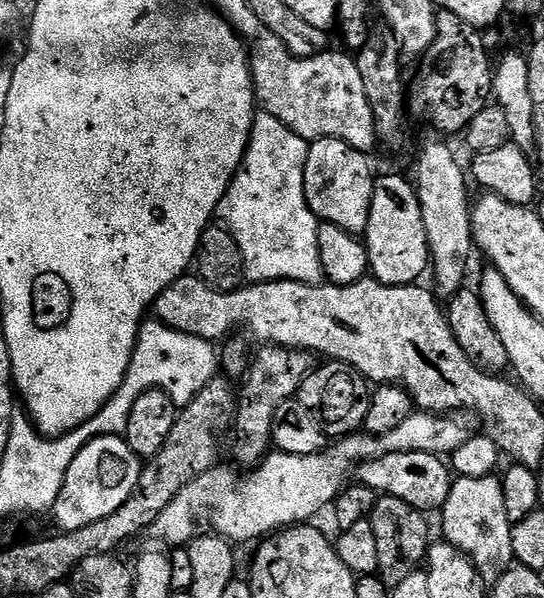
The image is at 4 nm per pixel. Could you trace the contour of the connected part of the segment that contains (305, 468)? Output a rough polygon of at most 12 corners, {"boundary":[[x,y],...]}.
{"boundary":[[416,410],[383,436],[188,482],[148,532],[258,542],[327,511],[362,461],[446,458],[471,435]]}

